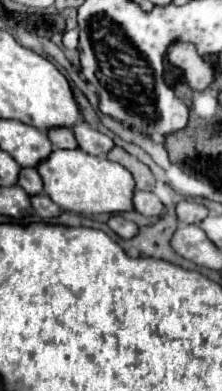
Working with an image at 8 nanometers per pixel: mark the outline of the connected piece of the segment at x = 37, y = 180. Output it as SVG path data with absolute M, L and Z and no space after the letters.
M23 168L19 174L19 186L29 194L37 196L43 192L43 180L35 168Z

